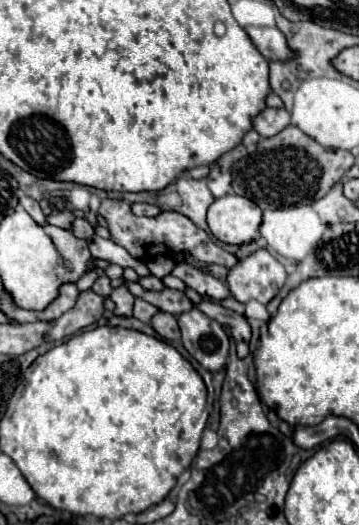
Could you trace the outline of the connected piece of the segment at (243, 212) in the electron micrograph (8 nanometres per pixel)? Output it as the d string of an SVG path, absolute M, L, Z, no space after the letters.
M227 194L209 206L207 224L213 236L225 244L245 244L259 236L261 208L243 196Z

